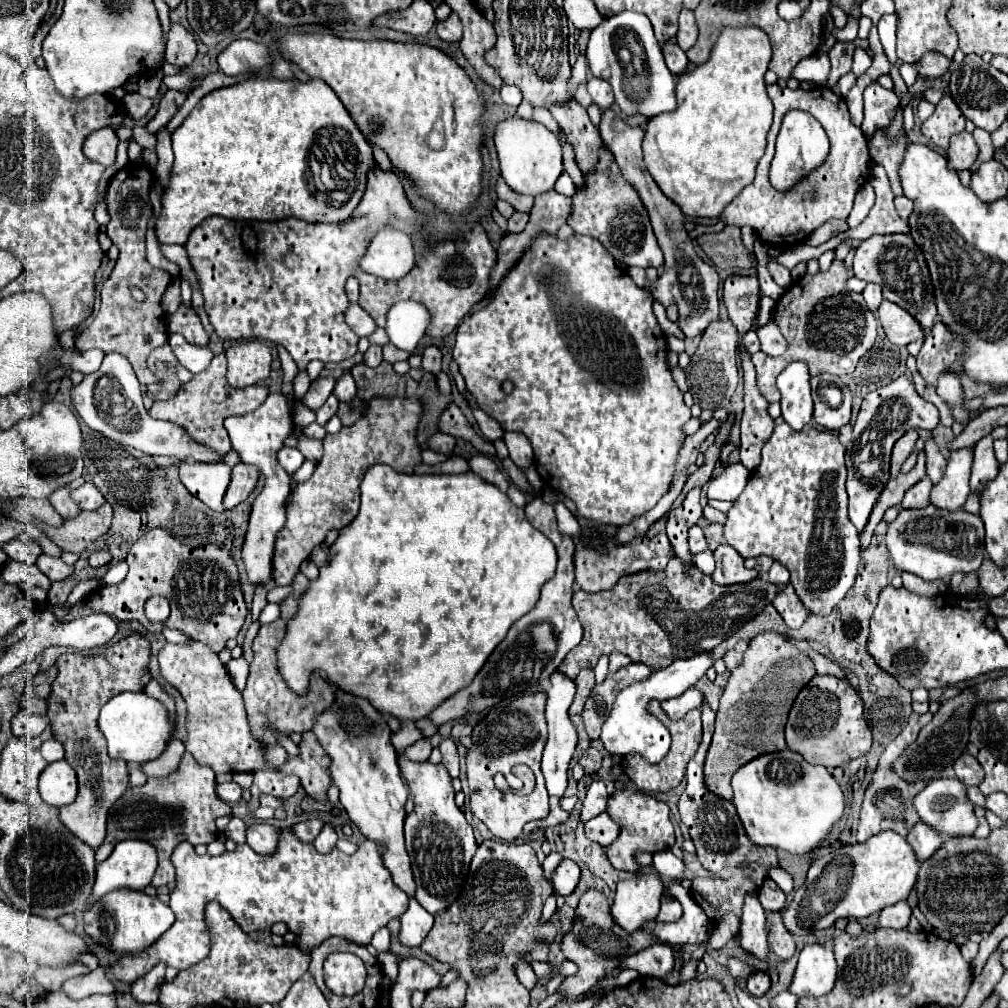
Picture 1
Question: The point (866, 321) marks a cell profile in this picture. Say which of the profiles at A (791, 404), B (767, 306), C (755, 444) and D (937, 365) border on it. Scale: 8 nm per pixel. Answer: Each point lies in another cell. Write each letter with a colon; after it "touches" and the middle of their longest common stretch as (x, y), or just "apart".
A: touches (784, 368)
B: touches (774, 310)
C: touches (755, 380)
D: apart

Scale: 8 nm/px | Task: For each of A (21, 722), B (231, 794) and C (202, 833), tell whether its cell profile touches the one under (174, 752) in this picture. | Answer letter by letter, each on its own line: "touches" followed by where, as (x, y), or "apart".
A: apart
B: apart
C: touches (171, 771)

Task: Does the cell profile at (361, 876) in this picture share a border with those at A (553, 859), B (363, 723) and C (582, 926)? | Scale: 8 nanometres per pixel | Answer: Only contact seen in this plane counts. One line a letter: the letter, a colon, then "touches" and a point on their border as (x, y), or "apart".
A: apart
B: touches (387, 867)
C: apart

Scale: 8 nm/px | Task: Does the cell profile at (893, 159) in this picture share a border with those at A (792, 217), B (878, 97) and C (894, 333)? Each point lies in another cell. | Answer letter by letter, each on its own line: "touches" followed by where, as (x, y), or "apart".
A: touches (869, 152)
B: touches (885, 125)
C: apart

